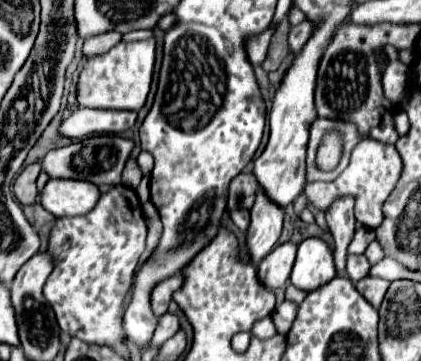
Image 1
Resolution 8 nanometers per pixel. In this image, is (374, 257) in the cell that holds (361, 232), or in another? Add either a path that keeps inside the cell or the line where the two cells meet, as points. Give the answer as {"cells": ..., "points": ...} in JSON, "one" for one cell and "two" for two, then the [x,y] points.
{"cells":"two","points":[[364,254],[366,247],[372,241],[375,240]]}

